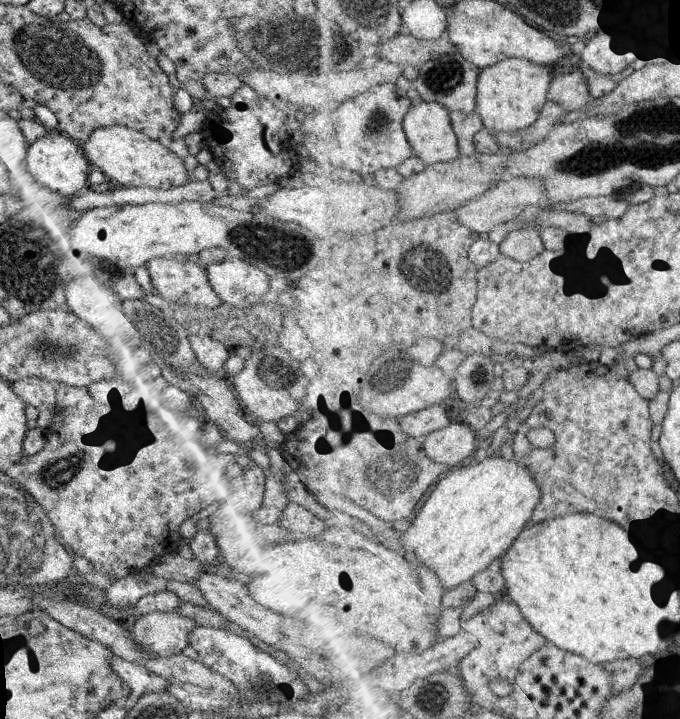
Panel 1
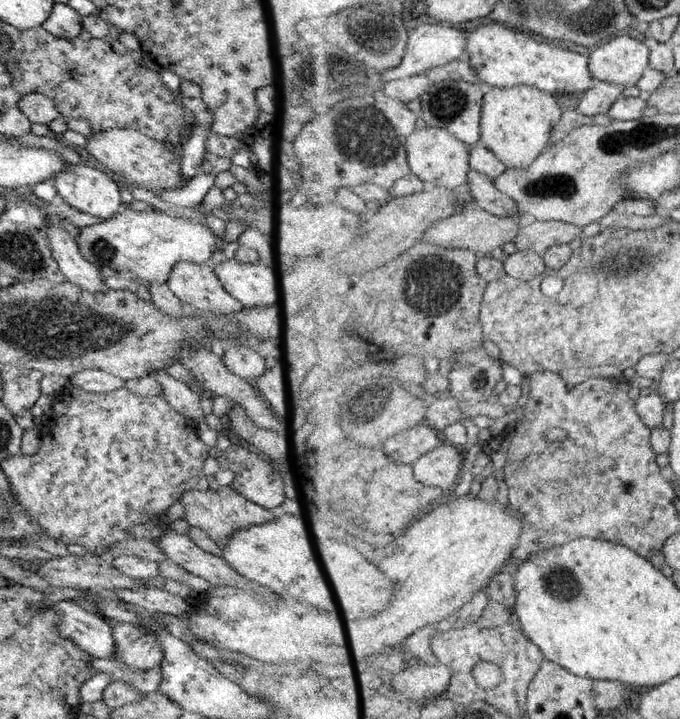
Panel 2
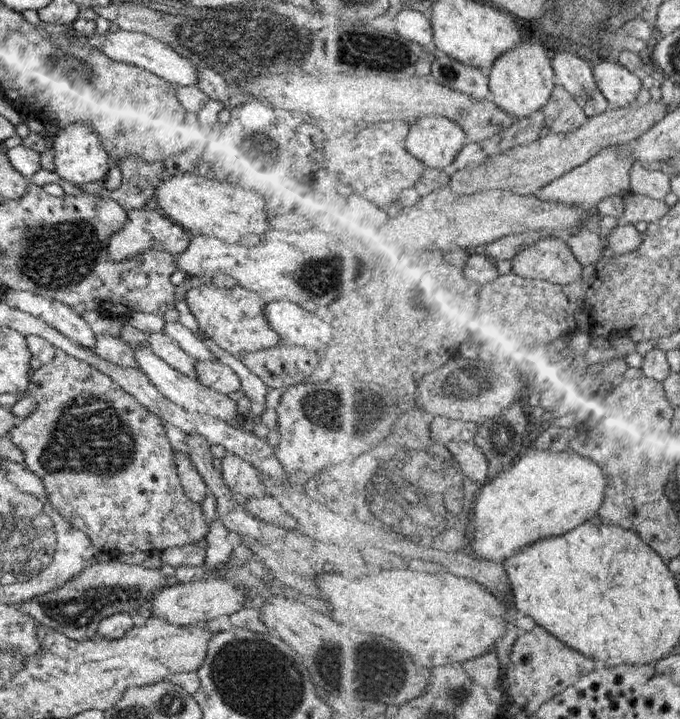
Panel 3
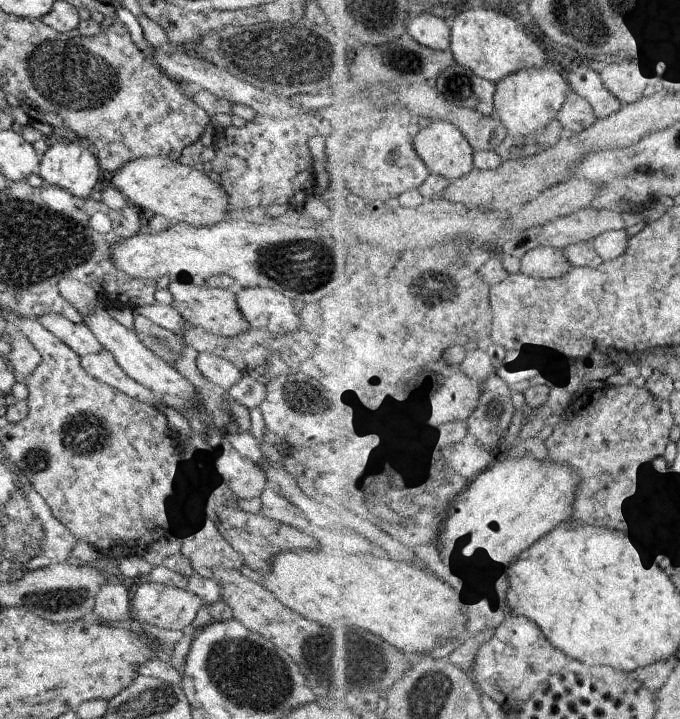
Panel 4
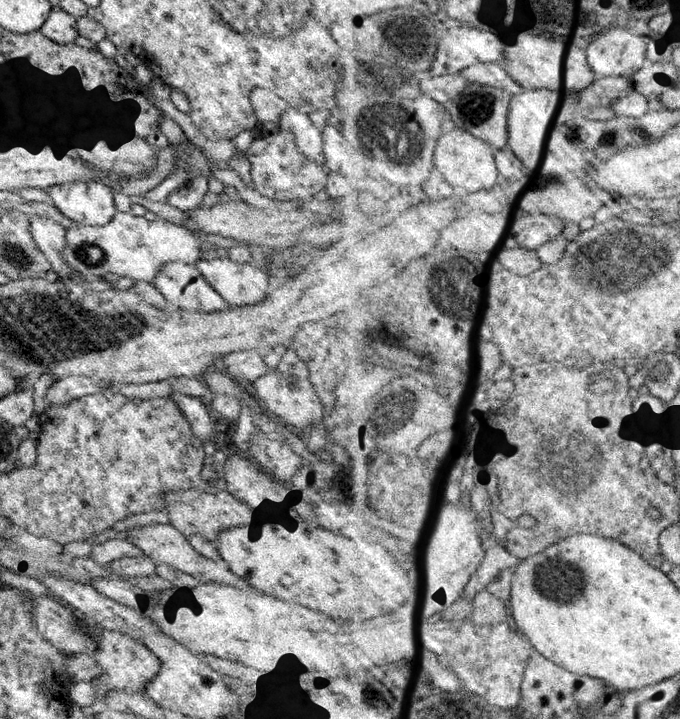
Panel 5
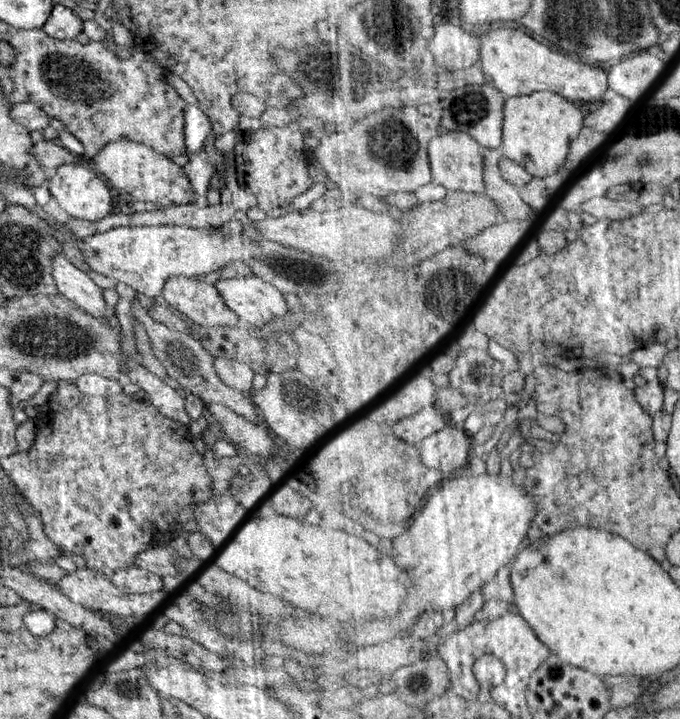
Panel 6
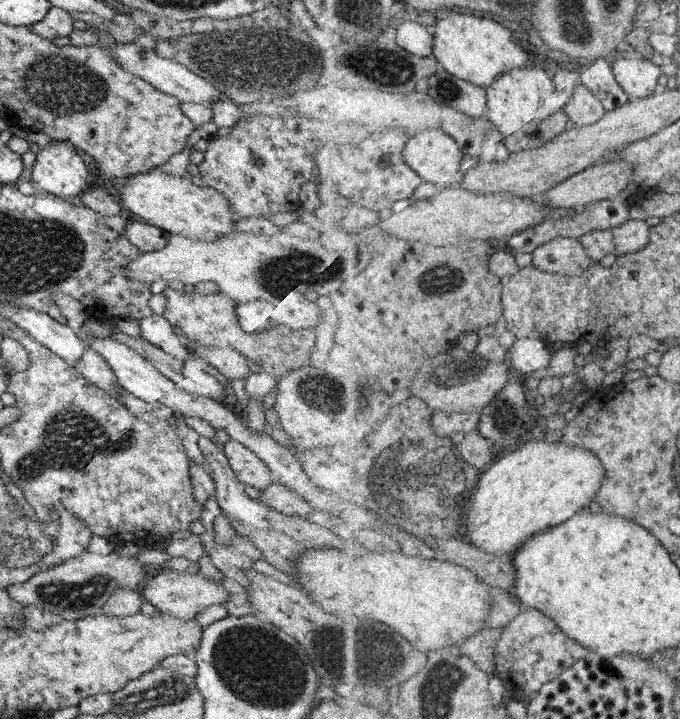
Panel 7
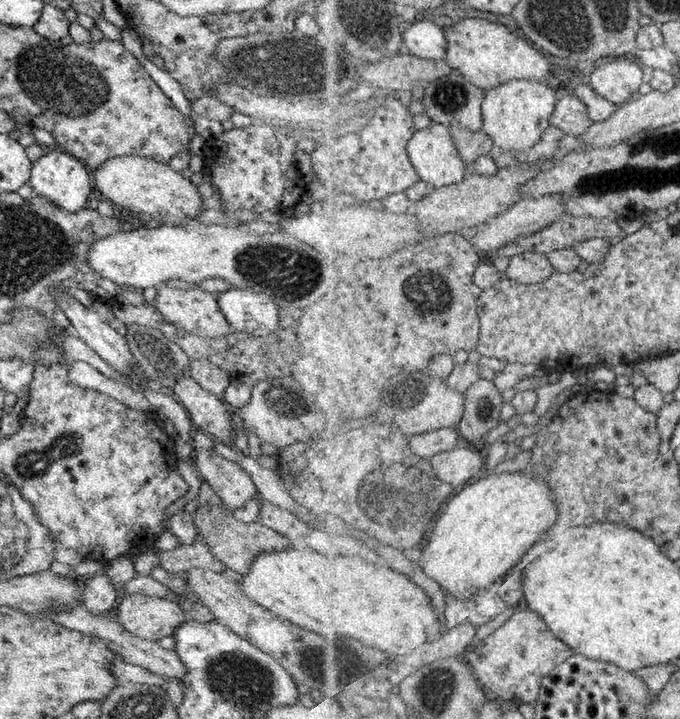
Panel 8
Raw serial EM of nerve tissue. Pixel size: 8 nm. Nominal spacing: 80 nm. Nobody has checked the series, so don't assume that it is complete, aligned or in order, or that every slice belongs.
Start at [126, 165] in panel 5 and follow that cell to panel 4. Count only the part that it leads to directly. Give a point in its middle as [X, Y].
[180, 194]

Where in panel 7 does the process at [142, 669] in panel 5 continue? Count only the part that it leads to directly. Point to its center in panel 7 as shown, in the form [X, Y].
[183, 596]

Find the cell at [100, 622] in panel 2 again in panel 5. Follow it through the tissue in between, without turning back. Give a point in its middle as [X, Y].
[63, 633]

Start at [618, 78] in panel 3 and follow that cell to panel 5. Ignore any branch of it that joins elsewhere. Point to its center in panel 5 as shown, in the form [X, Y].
[619, 53]

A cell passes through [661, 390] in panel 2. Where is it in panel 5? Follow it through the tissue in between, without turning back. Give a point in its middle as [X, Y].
[664, 373]

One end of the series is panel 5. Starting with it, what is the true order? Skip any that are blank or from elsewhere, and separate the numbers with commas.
5, 2, 6, 1, 8, 4, 7, 3

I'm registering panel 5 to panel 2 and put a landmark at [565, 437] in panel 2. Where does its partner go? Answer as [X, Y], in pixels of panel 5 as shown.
[561, 432]

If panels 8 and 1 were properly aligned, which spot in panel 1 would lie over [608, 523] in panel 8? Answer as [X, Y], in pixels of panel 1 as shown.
[585, 513]

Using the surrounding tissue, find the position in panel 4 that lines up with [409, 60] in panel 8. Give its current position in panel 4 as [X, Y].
[418, 53]

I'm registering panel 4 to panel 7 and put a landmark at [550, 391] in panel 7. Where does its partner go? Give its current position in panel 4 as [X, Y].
[540, 400]

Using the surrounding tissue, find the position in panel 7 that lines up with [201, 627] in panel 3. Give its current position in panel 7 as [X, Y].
[203, 613]

